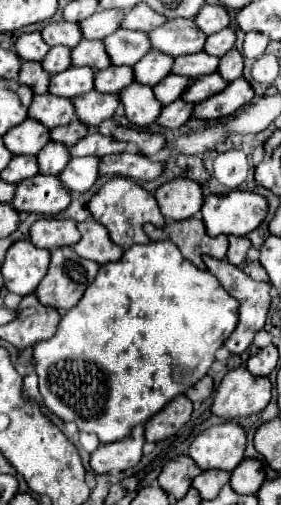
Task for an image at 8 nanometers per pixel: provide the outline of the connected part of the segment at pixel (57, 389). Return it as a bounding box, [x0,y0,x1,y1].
[34,241,238,443]

